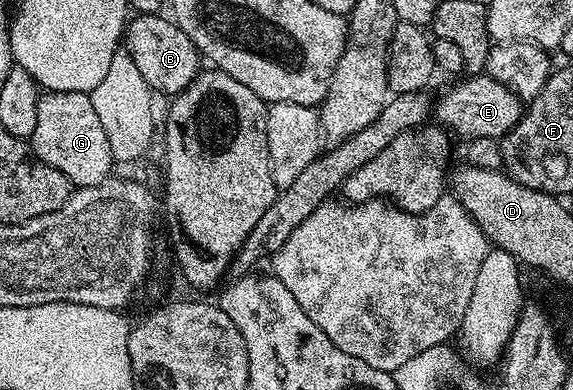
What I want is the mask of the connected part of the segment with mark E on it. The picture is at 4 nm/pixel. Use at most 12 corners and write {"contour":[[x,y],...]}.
{"contour":[[488,75],[449,86],[434,120],[464,142],[502,139],[524,102]]}

